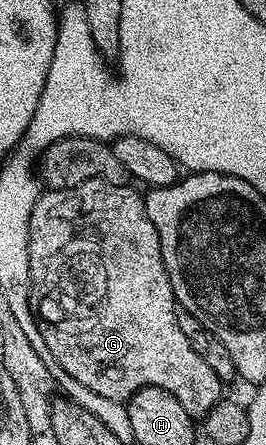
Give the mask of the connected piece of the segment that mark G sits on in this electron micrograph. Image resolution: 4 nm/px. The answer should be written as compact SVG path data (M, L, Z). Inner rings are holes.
M100 179L86 181L72 189L47 189L40 192L37 203L33 207L33 215L29 219L29 271L31 272L31 292L37 302L37 316L45 329L45 336L49 343L49 351L55 356L55 365L63 368L75 380L76 386L93 391L97 395L105 395L105 399L113 399L126 403L133 393L141 387L152 385L169 391L185 407L185 411L193 419L206 417L207 412L219 404L224 396L224 382L219 376L193 351L193 343L185 339L185 331L177 323L175 314L177 302L173 295L173 287L169 283L169 275L165 267L165 259L161 255L161 239L157 235L157 227L153 227L153 219L147 214L147 202L144 194L131 189L130 184L109 185Z

